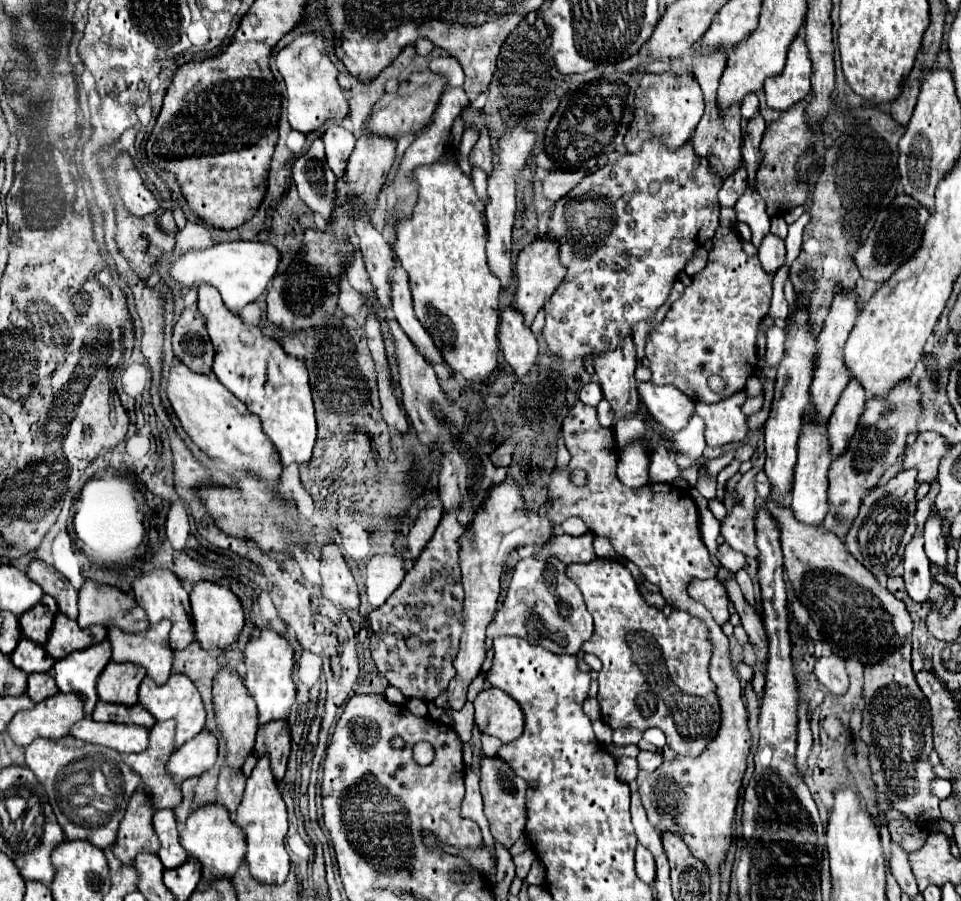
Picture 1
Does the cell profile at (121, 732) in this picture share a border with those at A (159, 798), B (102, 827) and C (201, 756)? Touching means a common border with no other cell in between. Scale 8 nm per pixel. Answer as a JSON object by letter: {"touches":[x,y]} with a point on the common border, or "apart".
{"A":{"touches":[140,751]},"B":{"touches":[96,743]},"C":"apart"}

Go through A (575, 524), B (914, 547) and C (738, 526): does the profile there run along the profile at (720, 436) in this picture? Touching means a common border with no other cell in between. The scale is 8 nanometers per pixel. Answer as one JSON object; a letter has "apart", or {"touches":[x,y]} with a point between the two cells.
{"A":"apart","B":"apart","C":"apart"}

